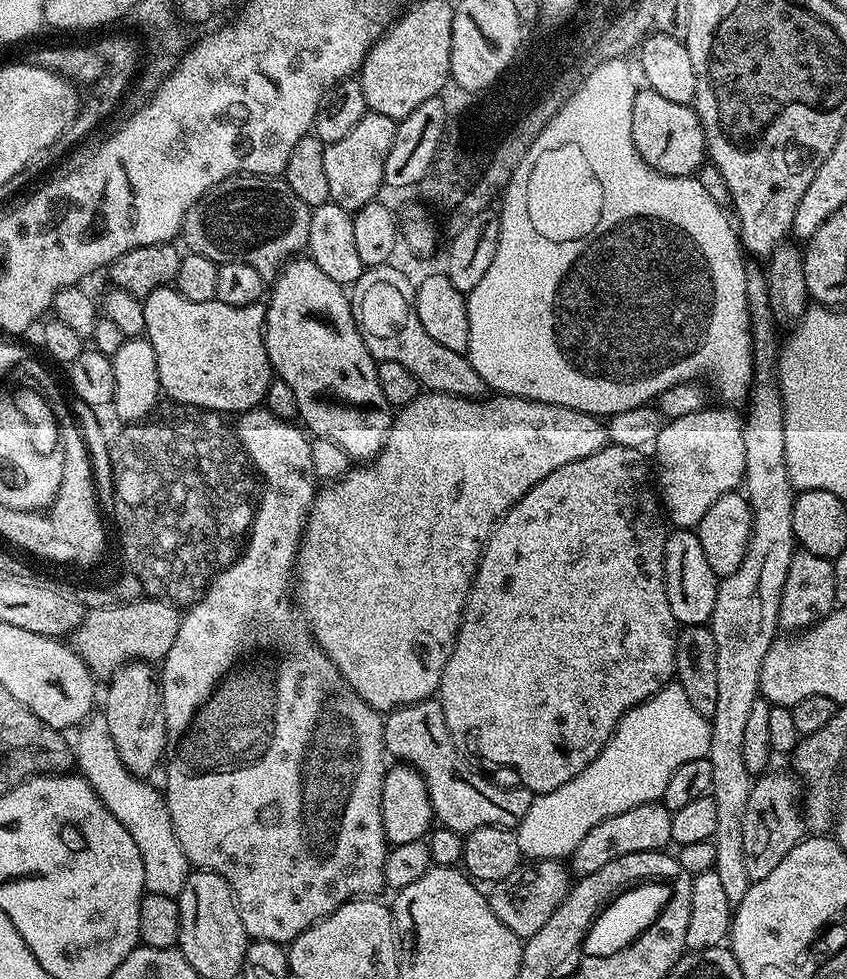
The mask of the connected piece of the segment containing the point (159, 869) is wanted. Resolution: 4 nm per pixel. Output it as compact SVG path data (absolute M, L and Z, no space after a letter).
M96 714L87 722L79 725L80 732L74 738L75 767L84 781L96 791L96 797L130 830L130 838L134 838L134 846L138 846L138 854L142 854L142 870L144 871L145 889L154 894L166 894L179 897L190 871L190 865L182 846L178 846L176 831L170 818L168 801L147 779L130 774L118 758L118 746L114 746L114 738L110 738L110 730L106 726L103 715Z

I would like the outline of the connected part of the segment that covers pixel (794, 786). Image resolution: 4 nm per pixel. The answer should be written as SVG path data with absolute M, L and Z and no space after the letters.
M769 770L753 783L750 790L750 798L746 802L746 818L742 822L742 850L746 854L746 874L749 881L761 880L790 854L790 850L795 844L800 843L806 832L806 824L802 819L802 804L800 808L799 800L802 800L802 784L791 771L775 772Z

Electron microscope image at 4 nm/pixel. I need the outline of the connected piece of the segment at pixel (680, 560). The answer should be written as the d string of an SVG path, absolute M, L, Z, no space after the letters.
M672 530L664 543L664 585L670 610L677 625L704 626L711 621L718 577L710 570L706 554L702 551L702 542L692 530Z

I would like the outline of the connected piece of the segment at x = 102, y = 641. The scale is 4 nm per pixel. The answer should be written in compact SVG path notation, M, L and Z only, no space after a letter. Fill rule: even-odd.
M136 598L133 604L120 604L117 608L96 608L87 613L84 621L76 631L71 633L70 644L76 655L82 658L82 662L92 672L93 677L110 678L123 664L131 664L134 660L156 662L161 659L162 653L167 652L168 644L173 645L178 635L178 626L182 619L181 609L175 608L169 600L159 598ZM144 632L158 632L157 638L146 640Z

